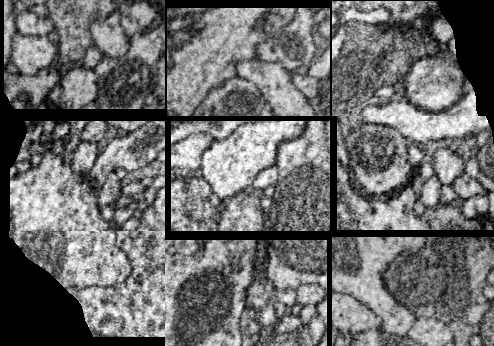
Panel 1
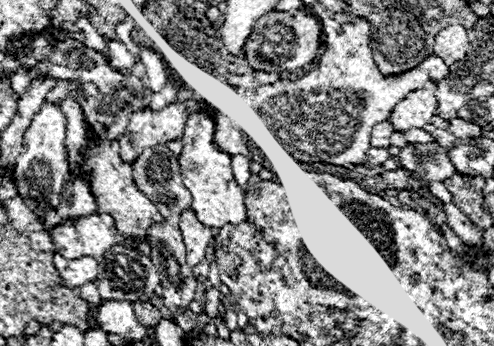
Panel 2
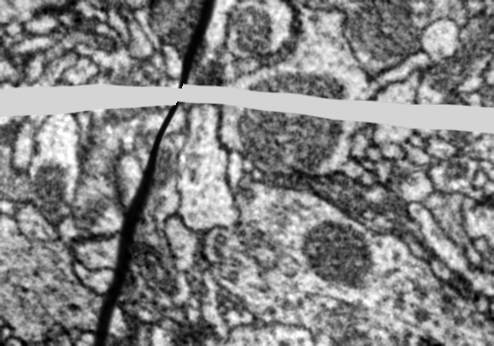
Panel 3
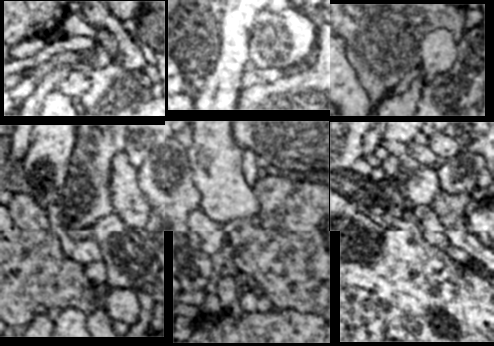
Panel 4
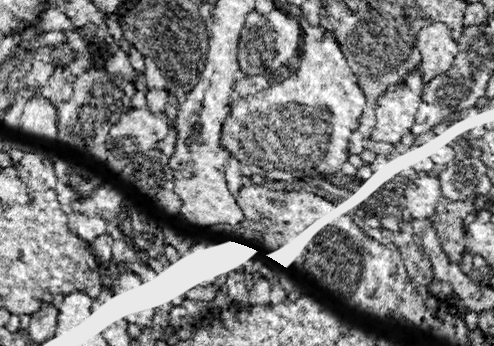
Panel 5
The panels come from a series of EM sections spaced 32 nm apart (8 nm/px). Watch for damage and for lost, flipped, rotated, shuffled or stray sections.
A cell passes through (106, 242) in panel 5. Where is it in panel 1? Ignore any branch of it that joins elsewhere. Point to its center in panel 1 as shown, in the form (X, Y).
(93, 56)

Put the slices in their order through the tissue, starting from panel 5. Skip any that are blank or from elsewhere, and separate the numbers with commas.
5, 4, 3, 2, 1

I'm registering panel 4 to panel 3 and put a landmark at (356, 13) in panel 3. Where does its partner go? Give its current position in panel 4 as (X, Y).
(360, 35)

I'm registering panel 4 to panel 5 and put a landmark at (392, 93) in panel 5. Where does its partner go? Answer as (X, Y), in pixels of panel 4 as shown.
(394, 93)

